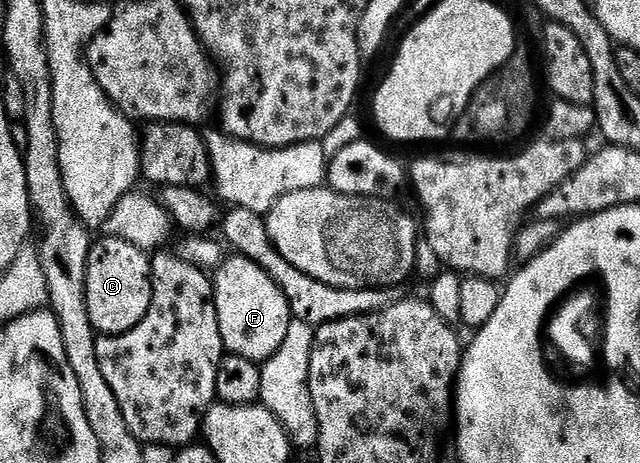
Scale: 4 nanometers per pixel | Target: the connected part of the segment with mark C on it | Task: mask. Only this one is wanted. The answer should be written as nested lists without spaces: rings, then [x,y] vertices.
[[[101,235],[88,252],[86,266],[86,306],[90,310],[90,322],[97,333],[120,336],[128,332],[150,310],[152,272],[149,253],[131,245],[122,238]]]

